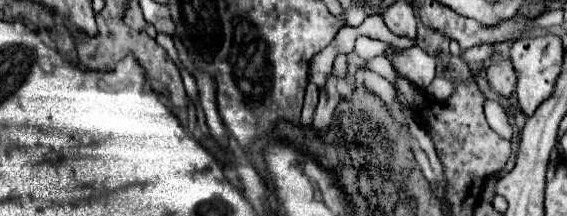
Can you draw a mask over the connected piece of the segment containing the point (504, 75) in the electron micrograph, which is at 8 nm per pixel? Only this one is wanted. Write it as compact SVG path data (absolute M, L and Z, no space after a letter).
M505 57L505 59L499 59L499 61L491 63L487 67L487 81L491 83L491 87L497 93L509 97L513 93L513 89L515 89L515 81L517 81L517 75L515 75L511 59Z

